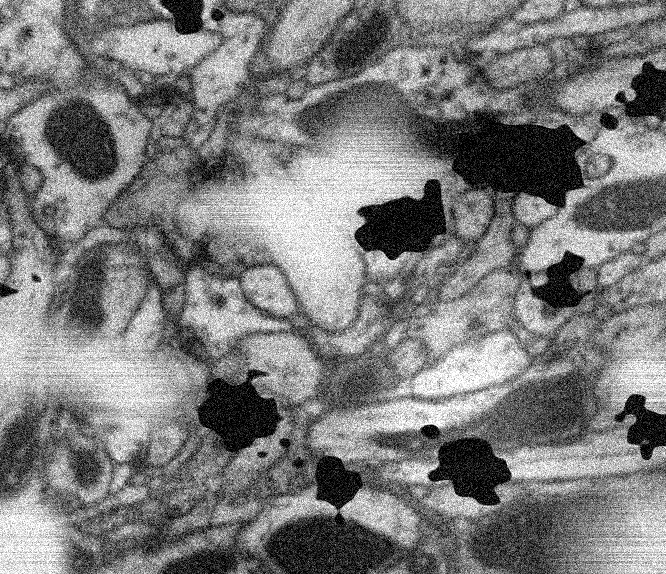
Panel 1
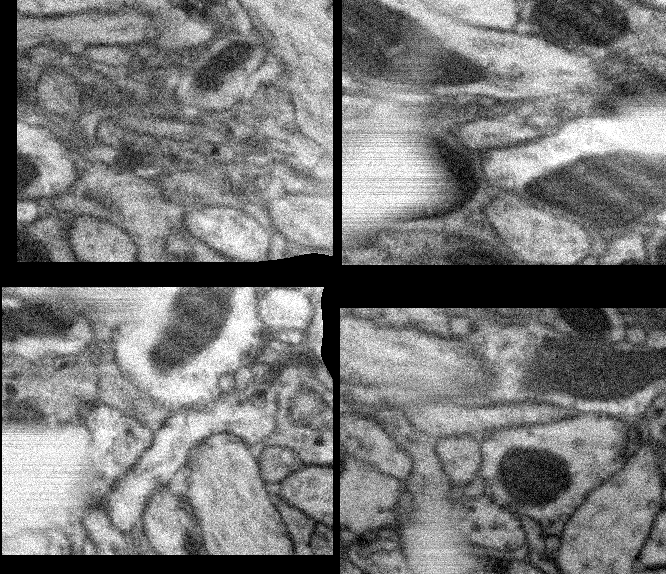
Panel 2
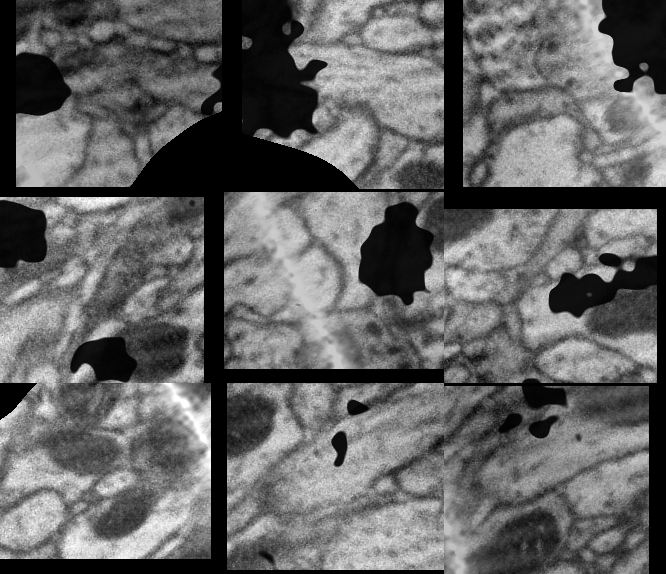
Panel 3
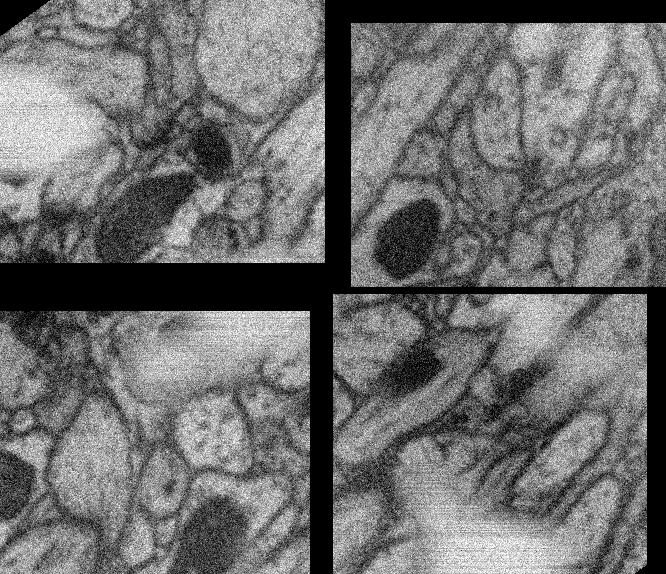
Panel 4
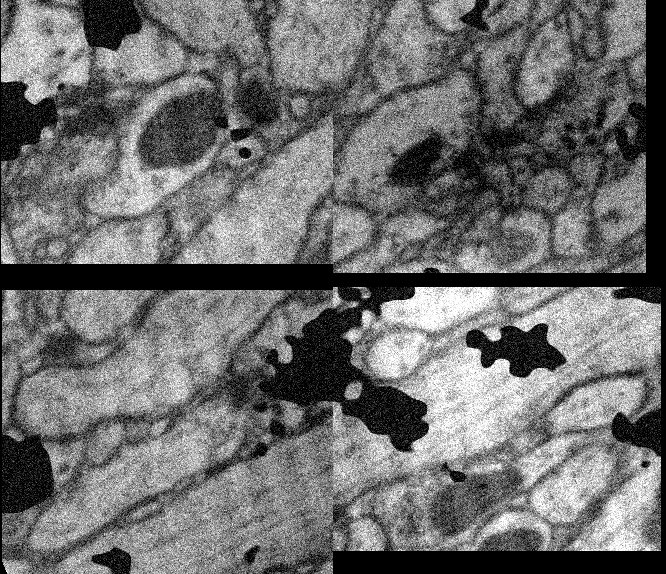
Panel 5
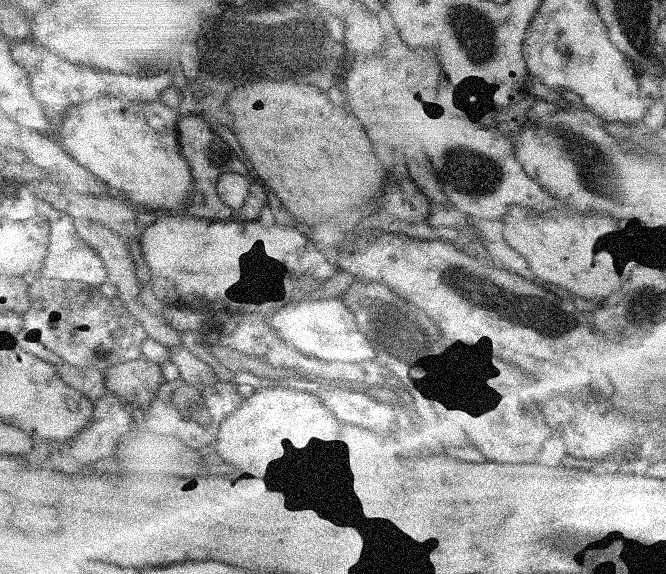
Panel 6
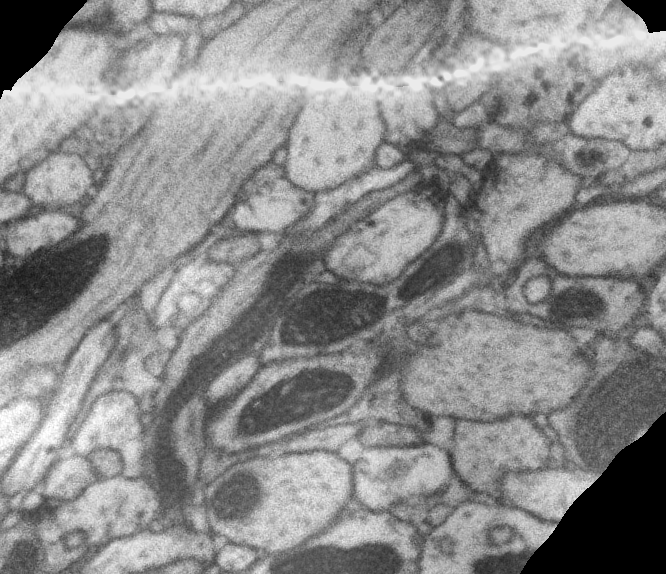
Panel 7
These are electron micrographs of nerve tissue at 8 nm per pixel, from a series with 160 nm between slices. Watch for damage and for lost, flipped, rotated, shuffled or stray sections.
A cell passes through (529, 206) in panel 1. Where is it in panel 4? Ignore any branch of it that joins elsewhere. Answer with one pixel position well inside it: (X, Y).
(495, 111)

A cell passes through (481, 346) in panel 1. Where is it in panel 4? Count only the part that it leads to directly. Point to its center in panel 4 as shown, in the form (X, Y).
(463, 314)

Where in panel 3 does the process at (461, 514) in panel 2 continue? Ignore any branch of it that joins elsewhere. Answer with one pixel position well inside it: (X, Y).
(630, 570)

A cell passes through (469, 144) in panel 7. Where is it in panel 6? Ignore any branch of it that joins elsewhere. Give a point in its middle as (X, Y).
(193, 370)

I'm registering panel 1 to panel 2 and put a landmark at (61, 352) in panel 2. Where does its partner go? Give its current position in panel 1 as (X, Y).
(201, 143)

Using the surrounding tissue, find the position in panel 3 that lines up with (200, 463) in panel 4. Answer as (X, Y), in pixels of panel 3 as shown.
(232, 364)

